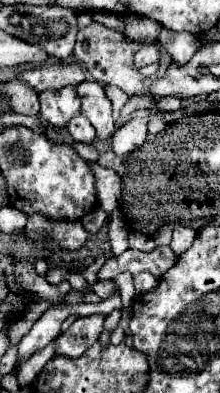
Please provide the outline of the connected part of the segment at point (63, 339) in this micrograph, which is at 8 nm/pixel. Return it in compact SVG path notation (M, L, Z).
M89 315L89 317L79 317L67 331L59 335L57 341L57 353L67 355L67 357L81 357L87 347L91 347L105 323L107 315Z

